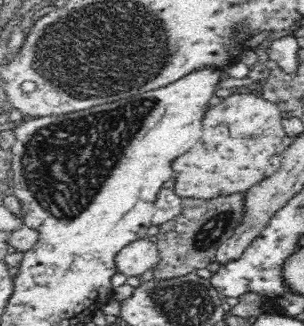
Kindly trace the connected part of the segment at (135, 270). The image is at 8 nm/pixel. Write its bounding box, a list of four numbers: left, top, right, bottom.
[118,238,161,276]

